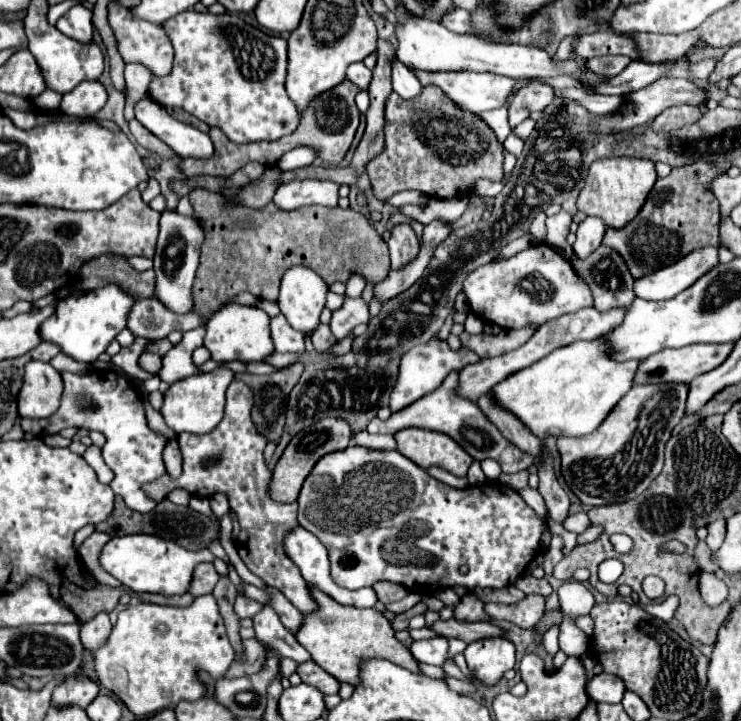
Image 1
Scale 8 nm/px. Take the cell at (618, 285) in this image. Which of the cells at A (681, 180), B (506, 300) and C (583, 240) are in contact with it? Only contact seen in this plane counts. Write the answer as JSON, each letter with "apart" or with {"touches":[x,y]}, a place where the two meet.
{"A":{"touches":[622,259]},"B":{"touches":[590,290]},"C":{"touches":[589,253]}}

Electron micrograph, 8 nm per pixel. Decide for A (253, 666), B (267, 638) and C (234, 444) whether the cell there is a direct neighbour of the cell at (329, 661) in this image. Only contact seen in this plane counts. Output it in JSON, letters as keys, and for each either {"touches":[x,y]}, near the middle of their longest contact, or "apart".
{"A":"apart","B":{"touches":[303,646]},"C":{"touches":[312,601]}}

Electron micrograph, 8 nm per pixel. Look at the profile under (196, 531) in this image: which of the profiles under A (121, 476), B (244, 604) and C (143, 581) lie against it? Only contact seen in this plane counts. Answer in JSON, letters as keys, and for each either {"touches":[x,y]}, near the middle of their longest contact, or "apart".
{"A":{"touches":[134,509]},"B":"apart","C":{"touches":[162,539]}}

